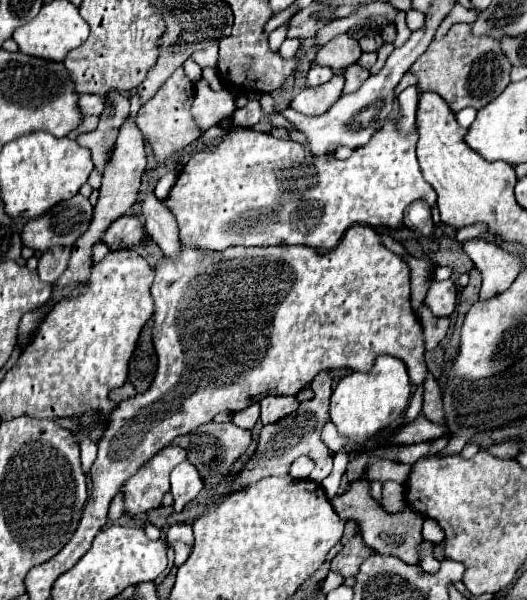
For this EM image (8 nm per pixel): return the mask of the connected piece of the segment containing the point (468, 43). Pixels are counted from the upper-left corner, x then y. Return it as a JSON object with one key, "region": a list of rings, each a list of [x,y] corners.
{"region":[[[450,28],[448,36],[432,42],[408,72],[418,78],[420,92],[440,94],[452,112],[460,112],[466,106],[480,110],[492,102],[510,84],[510,68],[498,40],[472,36],[470,28]]]}

